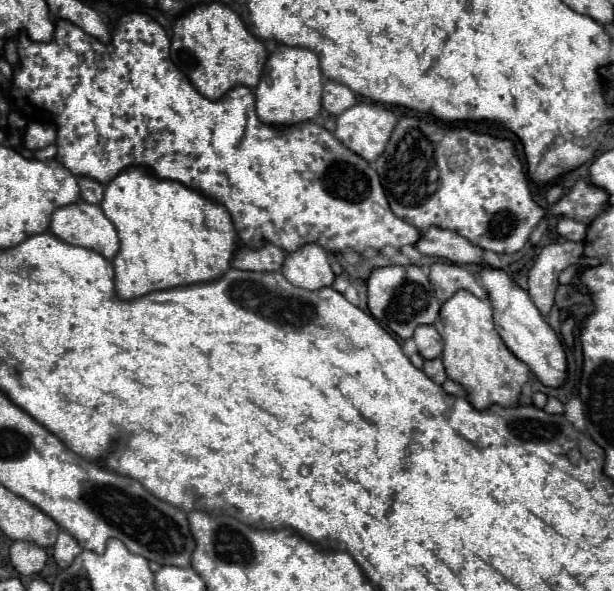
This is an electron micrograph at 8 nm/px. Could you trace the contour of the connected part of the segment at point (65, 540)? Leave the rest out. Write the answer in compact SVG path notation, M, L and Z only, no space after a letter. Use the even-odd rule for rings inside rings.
M60 530L58 540L56 540L56 544L54 544L54 558L56 558L58 566L60 566L60 568L70 566L70 562L72 562L80 552L82 552L82 548L80 548L78 540L76 540L72 534L68 534L66 530Z

